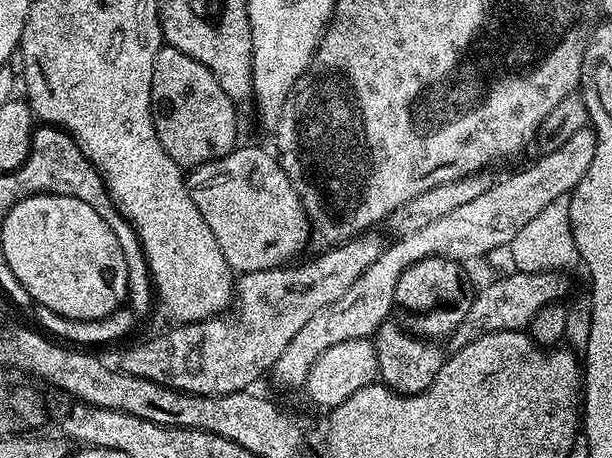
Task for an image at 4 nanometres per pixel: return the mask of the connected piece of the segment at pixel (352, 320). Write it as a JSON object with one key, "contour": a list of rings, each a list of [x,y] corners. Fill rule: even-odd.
{"contour":[[[586,127],[583,131],[577,132],[576,135],[571,135],[571,139],[567,139],[567,143],[563,143],[563,147],[550,153],[541,153],[538,156],[538,161],[531,162],[526,169],[521,169],[518,173],[509,173],[502,181],[501,178],[494,180],[493,185],[487,187],[487,191],[483,191],[483,195],[479,195],[479,199],[471,199],[471,203],[461,205],[448,215],[442,215],[441,218],[435,219],[435,223],[427,223],[427,227],[422,227],[420,231],[414,231],[412,235],[397,237],[394,240],[394,245],[393,242],[386,244],[385,250],[363,271],[363,275],[359,275],[359,279],[355,279],[355,283],[351,283],[351,288],[340,299],[335,299],[335,303],[327,303],[327,307],[323,307],[323,311],[315,311],[315,315],[311,315],[311,319],[307,319],[306,325],[295,334],[295,339],[291,339],[291,343],[287,343],[287,347],[283,347],[283,355],[279,355],[279,359],[274,363],[271,377],[282,381],[285,385],[304,386],[311,367],[315,367],[315,359],[319,359],[319,355],[323,355],[323,351],[327,351],[327,347],[335,347],[335,343],[343,343],[347,339],[372,338],[376,334],[377,328],[390,320],[389,312],[394,312],[395,309],[393,303],[395,283],[399,283],[399,275],[403,275],[403,271],[407,271],[407,267],[411,267],[411,263],[417,263],[419,259],[427,257],[446,257],[448,261],[466,263],[465,261],[471,260],[472,257],[481,257],[484,253],[491,252],[492,249],[503,248],[504,250],[509,247],[519,231],[531,219],[534,219],[543,207],[548,206],[559,195],[572,194],[573,188],[581,182],[583,175],[587,175],[587,167],[591,167],[591,159],[595,159],[596,146],[596,133],[593,132],[592,128]]]}

